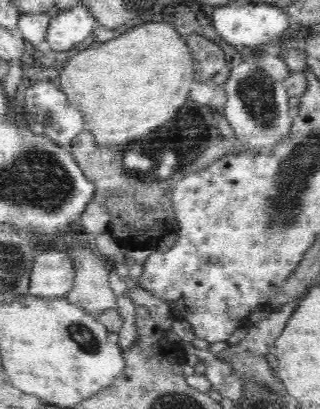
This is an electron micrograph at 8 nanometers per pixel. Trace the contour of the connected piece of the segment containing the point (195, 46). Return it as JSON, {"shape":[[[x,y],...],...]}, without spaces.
{"shape":[[[190,35],[186,41],[188,41],[194,64],[195,74],[193,76],[196,82],[208,82],[208,79],[214,77],[227,65],[224,53],[216,43],[212,43],[200,35]]]}

